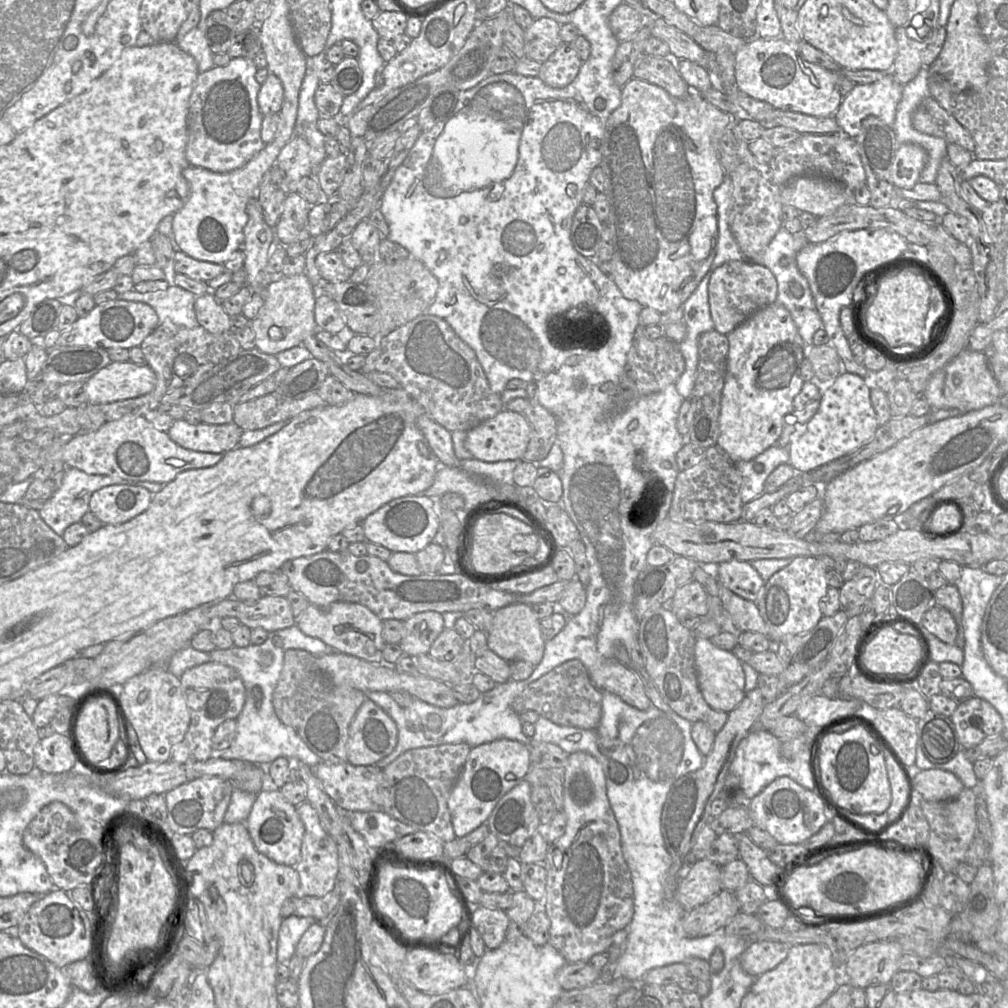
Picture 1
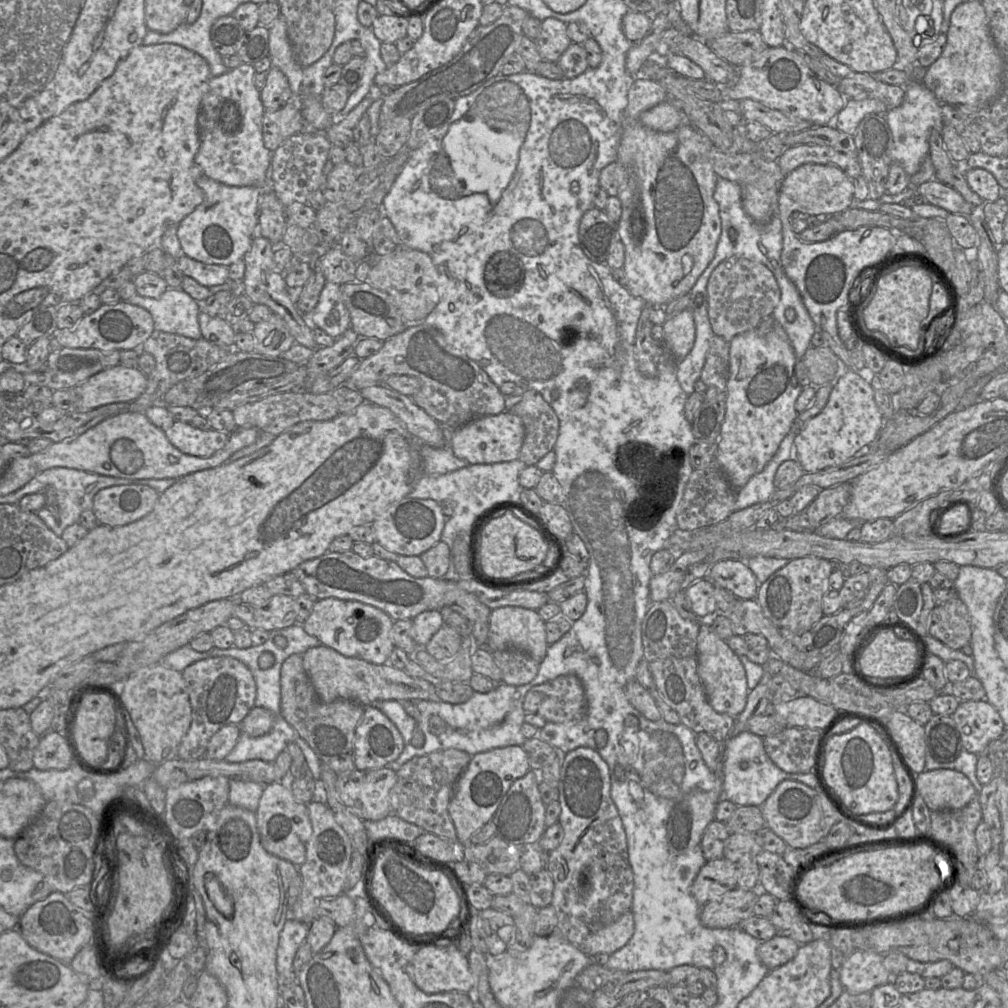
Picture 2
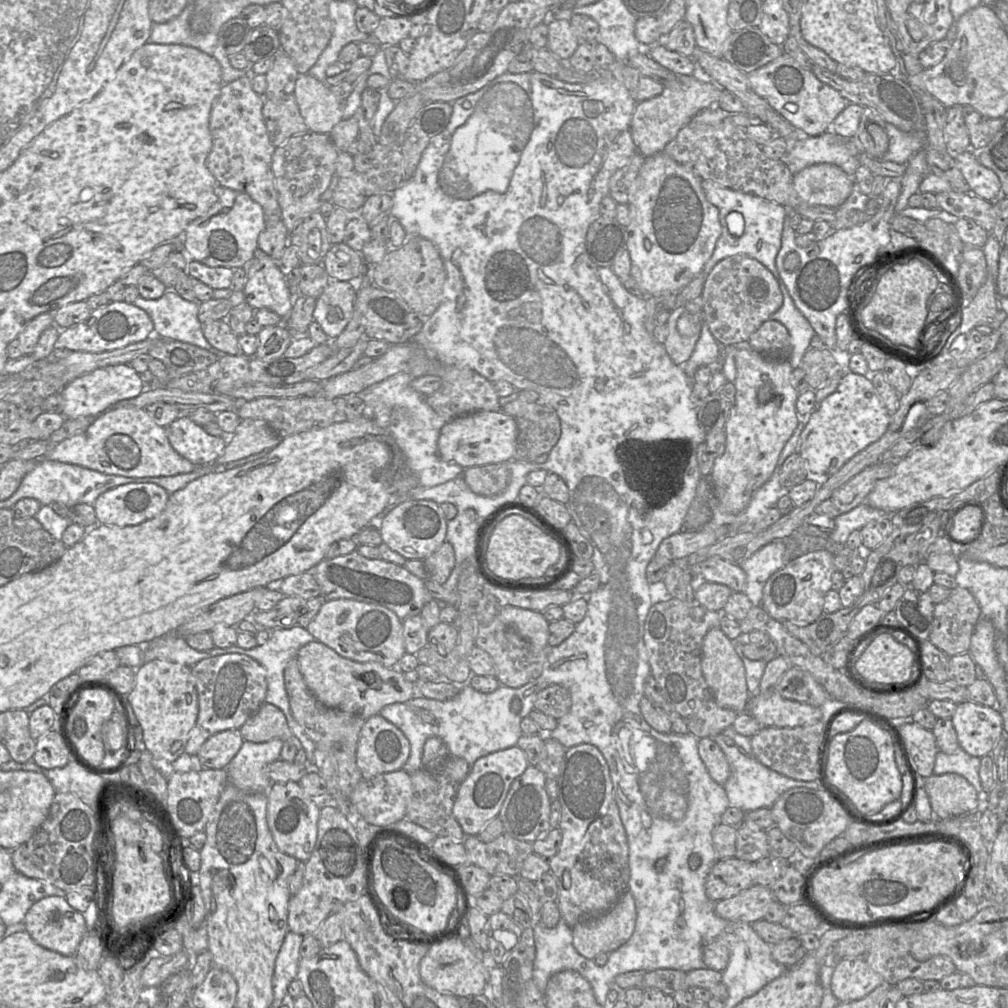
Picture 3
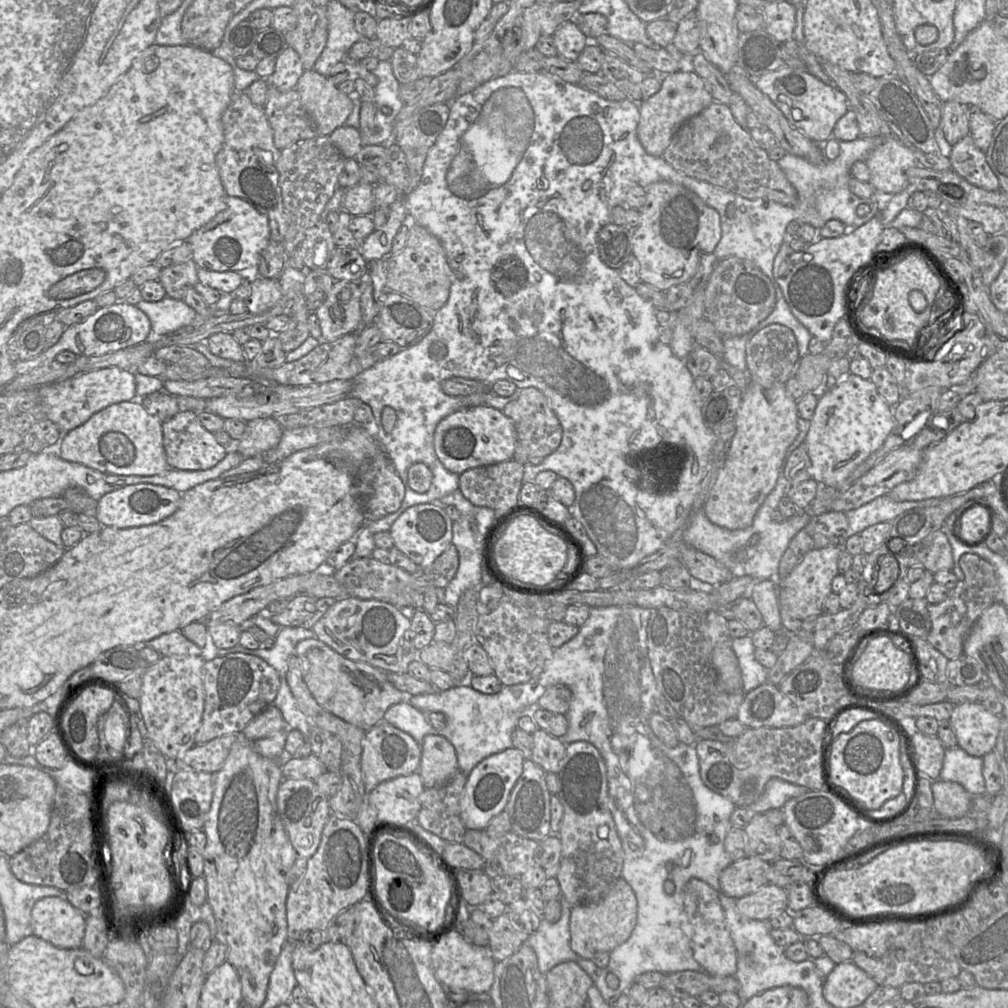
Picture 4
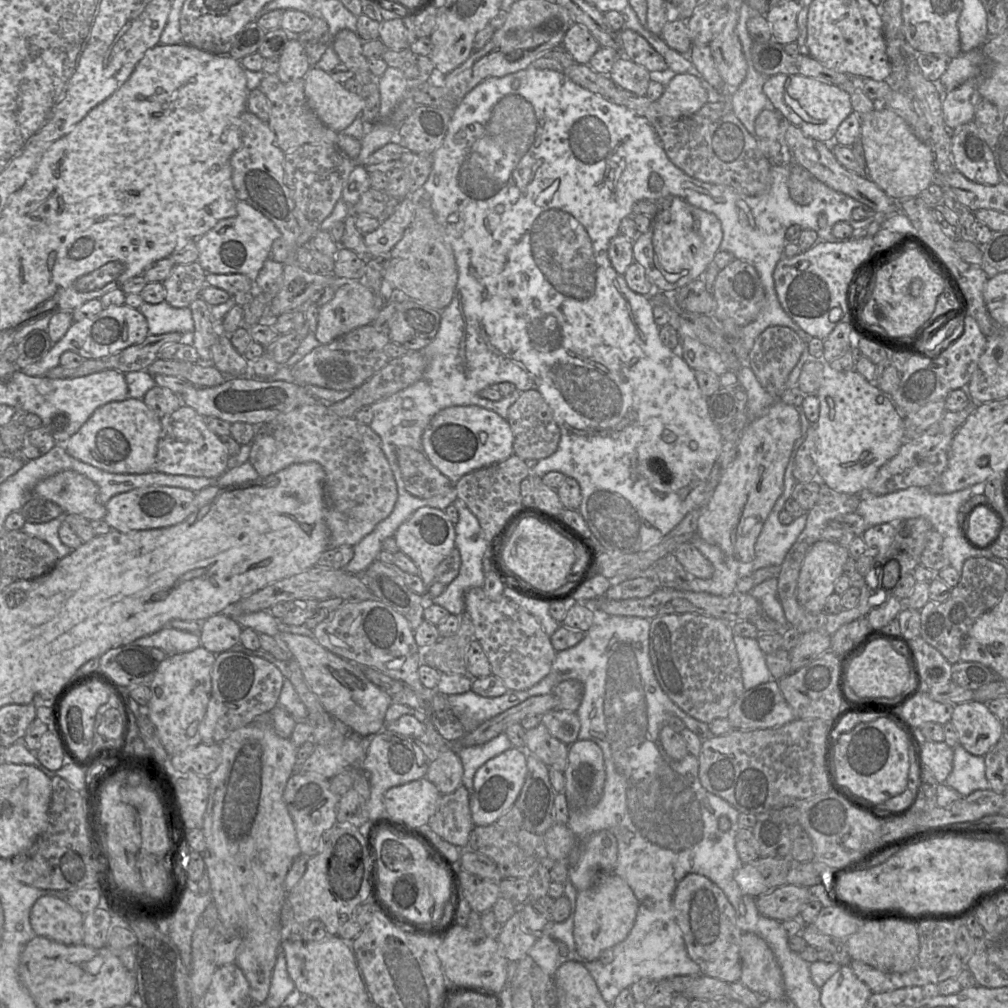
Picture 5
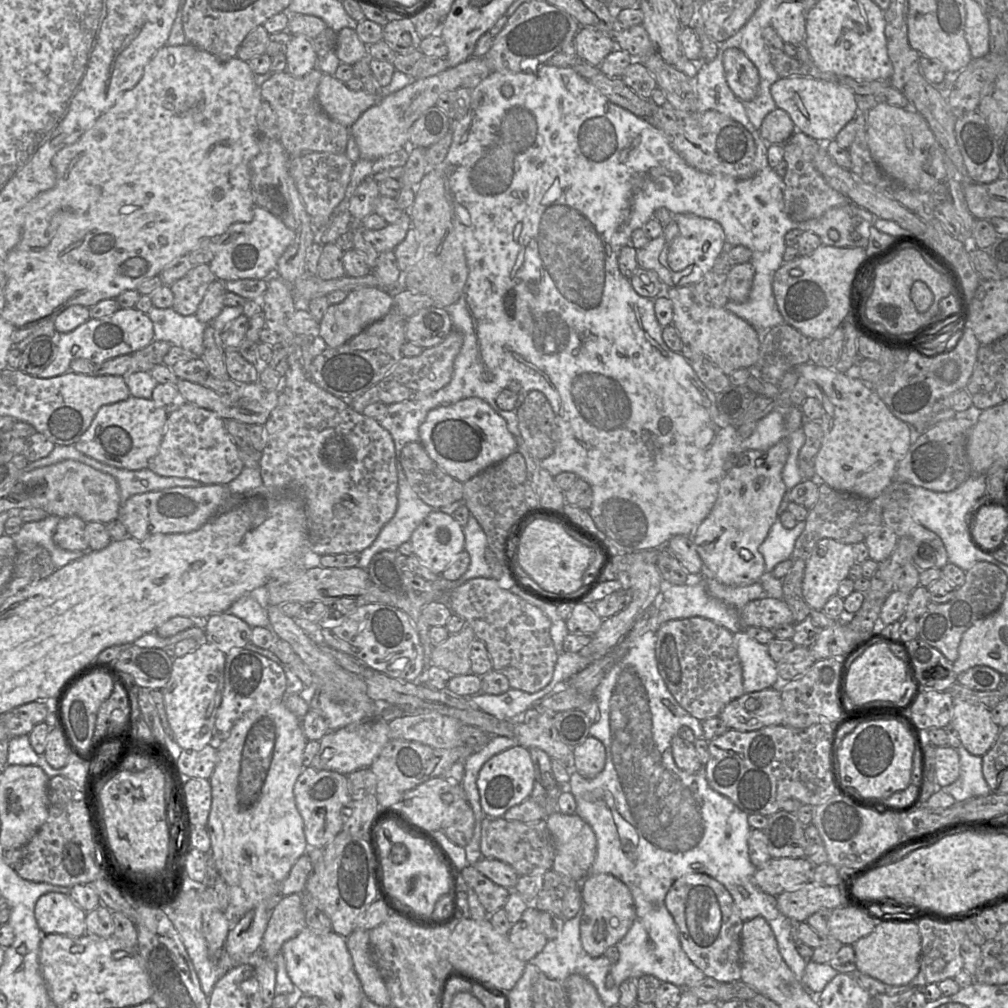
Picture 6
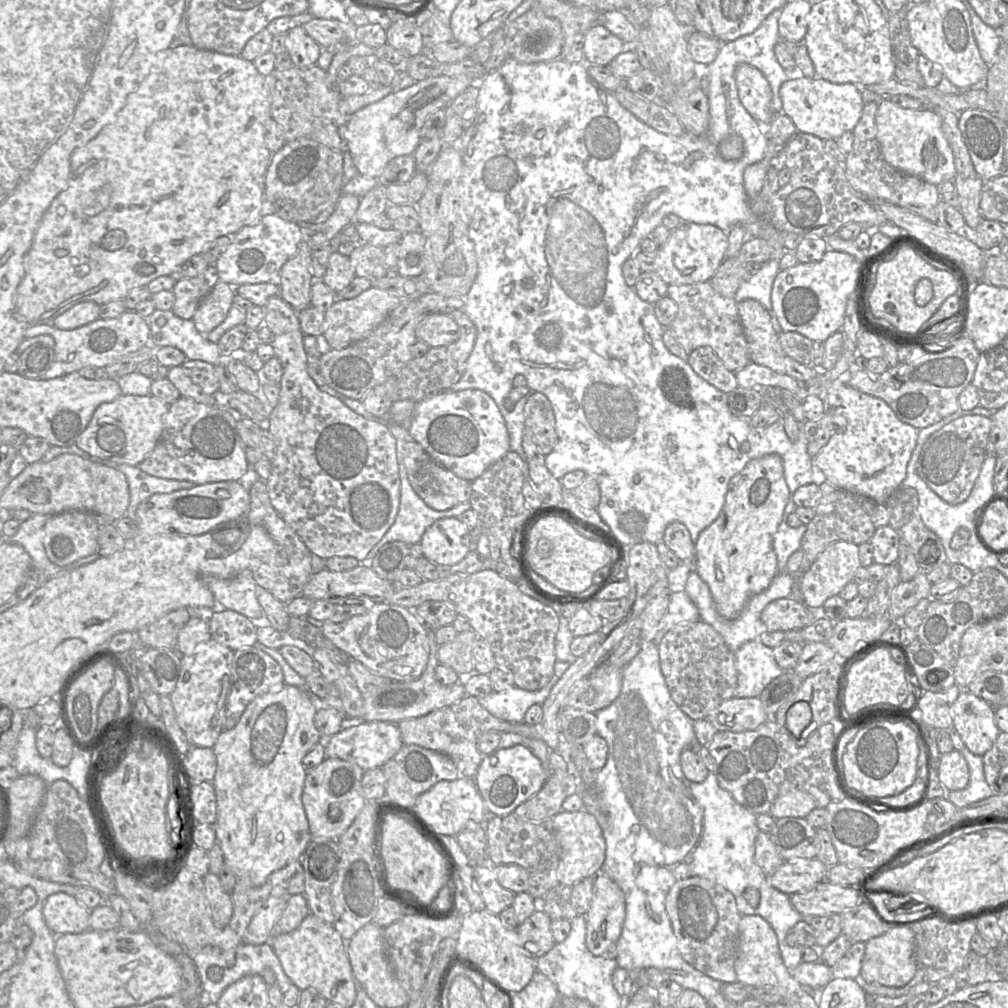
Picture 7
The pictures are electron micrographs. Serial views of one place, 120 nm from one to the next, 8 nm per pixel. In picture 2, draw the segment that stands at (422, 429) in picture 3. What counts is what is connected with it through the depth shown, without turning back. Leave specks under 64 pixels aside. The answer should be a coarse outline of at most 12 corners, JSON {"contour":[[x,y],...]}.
{"contour":[[421,444],[425,475],[442,475],[469,465],[451,444]]}

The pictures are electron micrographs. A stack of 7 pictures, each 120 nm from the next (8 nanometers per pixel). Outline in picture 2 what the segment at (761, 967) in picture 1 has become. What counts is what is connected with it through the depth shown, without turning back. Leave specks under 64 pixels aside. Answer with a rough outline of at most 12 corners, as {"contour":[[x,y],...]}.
{"contour":[[778,933],[761,942],[761,962],[775,969],[790,961],[800,944]]}

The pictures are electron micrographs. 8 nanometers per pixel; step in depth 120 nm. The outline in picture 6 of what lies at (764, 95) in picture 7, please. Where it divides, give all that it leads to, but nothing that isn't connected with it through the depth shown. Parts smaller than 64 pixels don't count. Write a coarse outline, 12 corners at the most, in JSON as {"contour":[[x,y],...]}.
{"contour":[[738,48],[723,52],[726,81],[741,101],[755,98],[757,68]]}

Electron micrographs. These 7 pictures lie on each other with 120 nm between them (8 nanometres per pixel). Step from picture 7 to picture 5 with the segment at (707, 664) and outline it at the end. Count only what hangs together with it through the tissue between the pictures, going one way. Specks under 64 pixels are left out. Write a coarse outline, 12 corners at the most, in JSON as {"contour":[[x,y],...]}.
{"contour":[[650,620],[660,687],[705,723],[745,691],[732,624]]}

